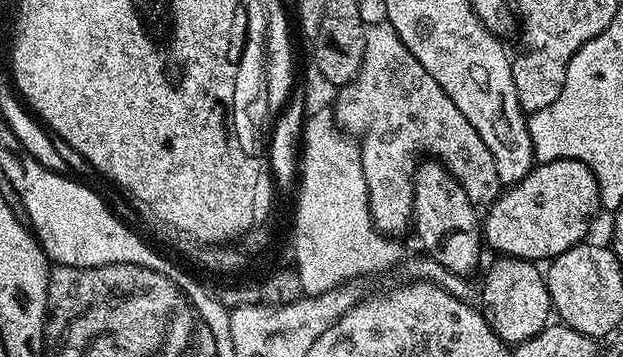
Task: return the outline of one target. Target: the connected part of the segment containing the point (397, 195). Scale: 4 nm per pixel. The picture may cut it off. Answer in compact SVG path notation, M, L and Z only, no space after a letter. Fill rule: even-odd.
M387 20L373 26L371 23L364 35L366 52L362 56L362 68L355 80L339 87L334 117L341 130L359 136L362 172L366 176L368 203L376 229L389 236L401 236L407 230L409 233L414 222L414 180L422 155L443 162L478 208L491 206L500 197L502 187L494 156L482 144L482 136L474 132L474 124L454 108L454 100L414 60L414 52L406 48Z

